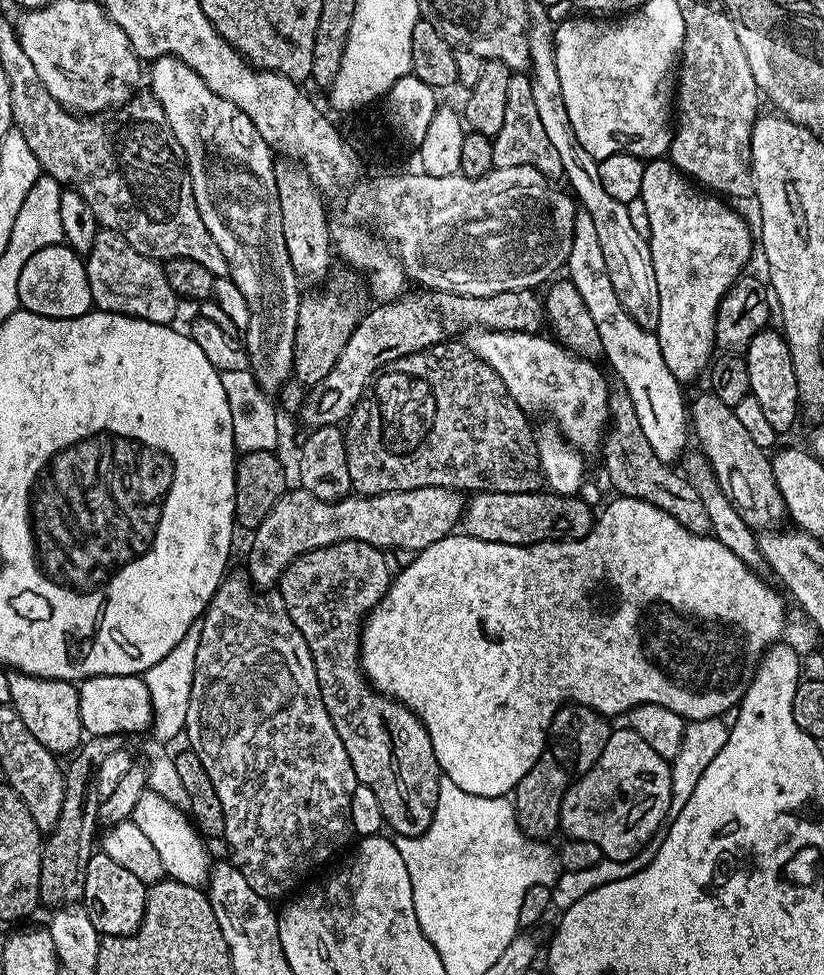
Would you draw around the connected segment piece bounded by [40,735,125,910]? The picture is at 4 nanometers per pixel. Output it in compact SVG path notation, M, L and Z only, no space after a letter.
M88 736L76 749L72 760L66 764L64 771L65 780L65 797L62 801L62 812L58 817L58 822L47 833L46 839L42 844L42 866L40 867L40 903L49 909L55 910L65 906L76 906L84 899L84 883L86 882L86 866L90 862L94 851L94 845L97 843L98 832L96 836L96 828L98 829L98 812L95 807L88 808L88 795L91 797L94 792L93 785L90 783L95 781L98 769L101 768L102 762L109 754L121 751L125 747L125 737L119 736Z

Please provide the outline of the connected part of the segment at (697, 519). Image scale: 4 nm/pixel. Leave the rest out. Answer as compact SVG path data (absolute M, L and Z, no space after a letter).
M623 386L613 387L608 393L608 423L602 437L603 456L608 480L620 496L632 496L635 500L645 500L658 506L658 510L670 514L670 518L691 532L704 534L711 529L710 514L706 514L706 506L702 506L698 492L683 474L672 469L671 463L660 460L650 442L646 442L646 434L642 434L642 426L638 426L634 402L630 402L630 394Z

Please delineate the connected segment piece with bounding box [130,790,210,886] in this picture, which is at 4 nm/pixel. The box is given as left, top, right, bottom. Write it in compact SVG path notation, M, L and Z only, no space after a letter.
M145 790L142 798L138 798L138 806L134 806L130 819L138 826L138 830L142 830L142 834L146 834L146 838L150 838L150 846L158 850L158 858L162 858L164 871L171 879L197 886L207 881L210 859L204 849L205 837L183 811L159 794Z

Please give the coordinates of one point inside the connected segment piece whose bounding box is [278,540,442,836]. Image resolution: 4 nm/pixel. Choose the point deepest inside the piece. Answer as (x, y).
(328, 591)

